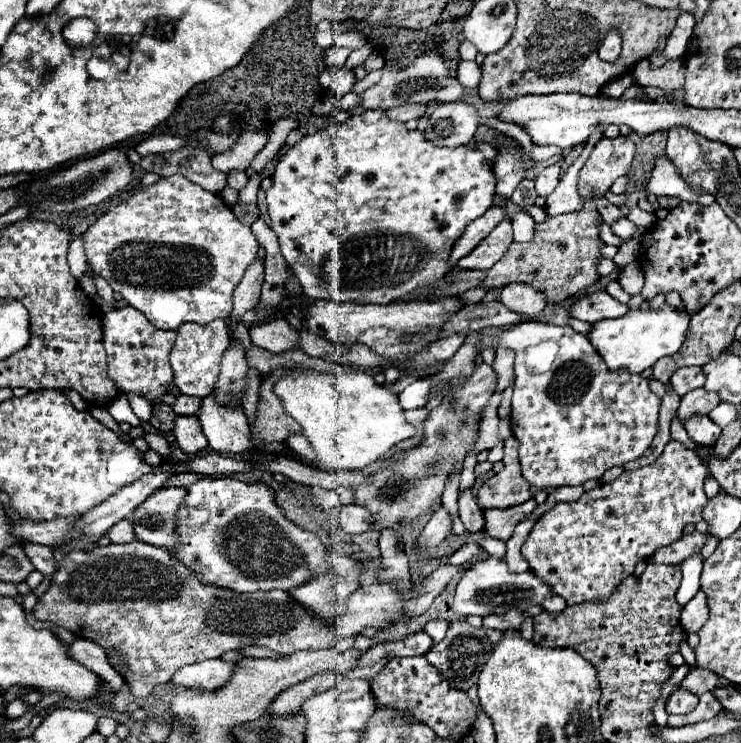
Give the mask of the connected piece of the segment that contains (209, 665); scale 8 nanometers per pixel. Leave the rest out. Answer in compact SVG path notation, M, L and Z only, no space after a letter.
M208 659L196 665L182 667L170 679L170 683L200 689L200 691L218 691L220 687L230 683L234 671L236 671L236 663L228 663L224 659Z

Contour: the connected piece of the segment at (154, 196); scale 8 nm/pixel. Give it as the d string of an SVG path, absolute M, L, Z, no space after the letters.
M182 175L164 177L164 179L160 179L158 183L148 185L148 187L144 187L142 191L138 191L136 195L132 195L132 197L128 197L126 201L118 203L118 205L112 207L108 213L104 213L94 225L90 225L86 233L82 233L82 241L84 241L86 259L88 259L88 265L92 267L92 271L98 273L98 275L102 275L102 277L110 283L110 287L126 299L126 303L130 303L134 309L142 311L154 327L158 327L158 329L172 329L172 331L176 331L180 325L184 325L184 323L188 323L188 321L206 325L206 323L210 323L210 321L214 321L214 319L218 319L218 317L226 319L226 317L230 315L230 311L232 311L232 291L236 289L236 285L238 285L240 279L244 277L244 269L248 269L248 267L258 259L258 241L256 241L256 237L252 235L250 227L244 225L244 223L240 223L240 221L236 219L236 215L234 215L232 209L222 201L220 195L202 189L200 185L196 185L196 183L188 181L188 179L184 179Z

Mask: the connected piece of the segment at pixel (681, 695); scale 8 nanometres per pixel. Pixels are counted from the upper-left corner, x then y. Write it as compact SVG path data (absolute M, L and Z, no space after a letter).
M678 689L674 691L668 701L666 701L666 713L672 713L672 715L686 715L690 713L698 703L698 697L692 695L690 691L684 691L684 689Z

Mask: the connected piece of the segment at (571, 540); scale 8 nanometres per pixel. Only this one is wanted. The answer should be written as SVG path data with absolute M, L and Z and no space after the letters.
M670 439L656 463L636 471L624 471L616 481L586 491L578 501L554 505L536 521L522 545L522 557L540 579L552 585L556 595L566 599L568 605L606 599L624 577L634 573L638 561L646 561L656 549L680 539L686 523L698 523L702 519L704 503L708 503L704 495L704 479L706 467L696 453L686 449L680 441Z

